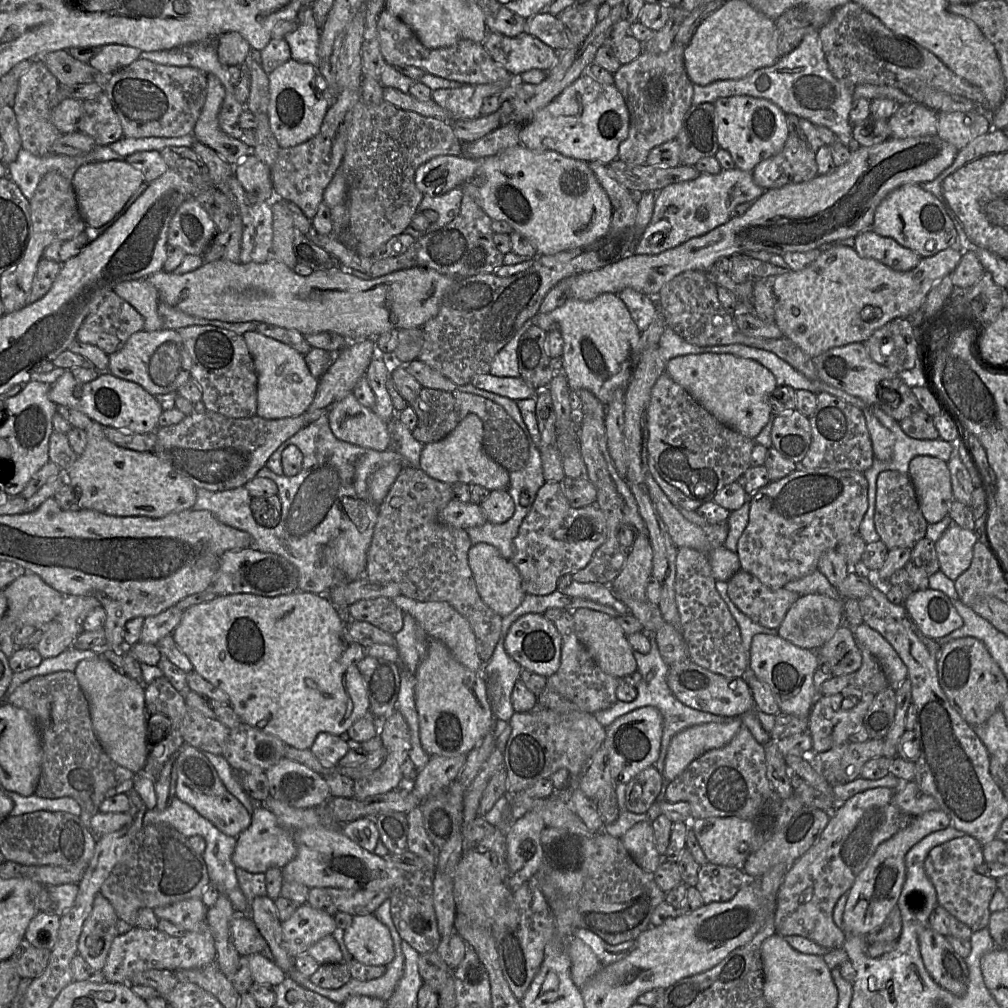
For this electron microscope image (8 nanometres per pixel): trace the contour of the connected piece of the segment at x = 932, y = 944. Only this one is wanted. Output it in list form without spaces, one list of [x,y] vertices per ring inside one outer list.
[[[927,926],[918,937],[924,966],[933,980],[955,996],[963,996],[968,987],[966,960],[960,956],[948,938]]]

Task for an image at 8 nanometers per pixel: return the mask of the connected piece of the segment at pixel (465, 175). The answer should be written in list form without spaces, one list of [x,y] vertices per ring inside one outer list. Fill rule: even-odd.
[[[463,155],[436,156],[417,168],[415,184],[423,195],[440,196],[471,180],[477,168],[477,160]]]

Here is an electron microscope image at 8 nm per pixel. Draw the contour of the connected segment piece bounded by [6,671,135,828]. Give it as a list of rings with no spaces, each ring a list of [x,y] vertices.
[[[59,671],[46,675],[35,676],[19,685],[6,702],[12,706],[28,711],[37,721],[42,744],[41,775],[34,795],[57,799],[71,797],[81,807],[80,819],[89,828],[93,816],[100,812],[100,804],[106,798],[106,792],[122,782],[132,779],[135,773],[115,763],[104,751],[92,726],[89,702],[79,682],[70,671]]]

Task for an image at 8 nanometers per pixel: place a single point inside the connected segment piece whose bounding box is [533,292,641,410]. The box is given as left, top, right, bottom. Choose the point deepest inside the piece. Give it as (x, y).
(601, 347)

